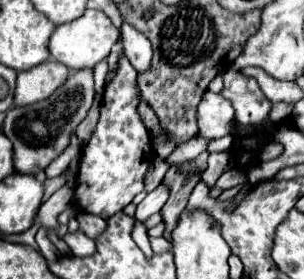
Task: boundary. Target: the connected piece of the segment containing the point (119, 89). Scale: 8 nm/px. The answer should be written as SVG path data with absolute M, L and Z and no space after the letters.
M120 58L120 68L114 80L116 82L106 84L98 124L82 148L78 186L74 190L78 206L88 214L102 216L104 220L124 210L134 196L144 190L144 174L150 168L148 162L152 156L150 134L138 114L138 104L142 98L136 84L136 70L126 58Z

